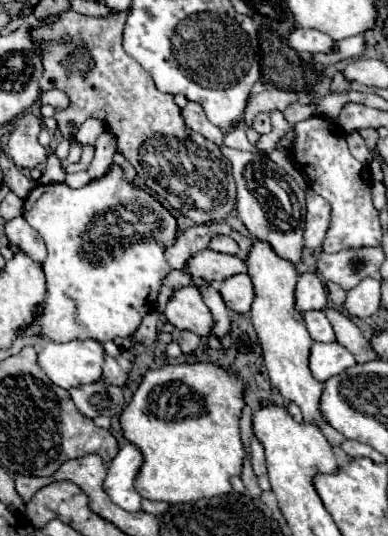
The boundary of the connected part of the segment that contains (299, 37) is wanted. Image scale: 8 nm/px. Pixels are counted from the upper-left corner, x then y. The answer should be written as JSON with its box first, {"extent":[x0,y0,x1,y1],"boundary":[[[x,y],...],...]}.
{"extent":[288,28,336,56],"boundary":[[[296,28],[294,32],[288,34],[288,44],[302,56],[312,56],[320,52],[332,52],[336,40],[326,36],[324,32],[318,30],[308,30],[308,28]]]}

